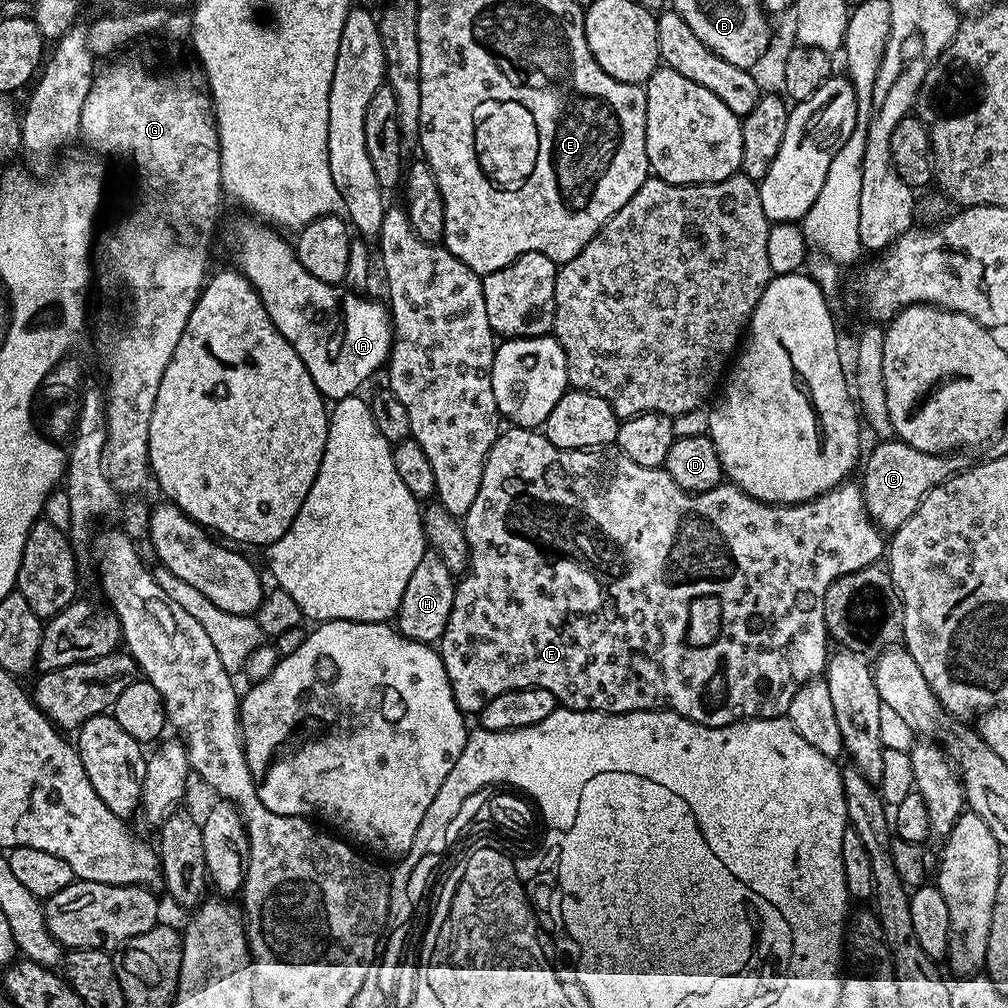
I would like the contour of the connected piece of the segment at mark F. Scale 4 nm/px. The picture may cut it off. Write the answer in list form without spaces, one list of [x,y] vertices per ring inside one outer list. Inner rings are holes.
[[[515,426],[505,427],[496,437],[494,446],[486,458],[486,466],[482,470],[482,486],[478,486],[478,498],[474,498],[474,506],[470,506],[470,510],[462,517],[462,525],[468,543],[468,568],[466,573],[459,577],[454,594],[454,606],[450,610],[450,622],[446,622],[446,630],[438,641],[438,651],[442,658],[442,666],[446,666],[446,674],[450,678],[450,690],[454,694],[454,702],[465,714],[471,714],[471,712],[479,714],[498,694],[506,694],[510,690],[522,690],[523,688],[541,688],[550,690],[550,694],[554,694],[557,705],[573,708],[579,712],[667,710],[711,728],[737,724],[739,720],[765,720],[775,716],[784,716],[794,694],[798,694],[798,690],[806,681],[817,679],[828,664],[830,637],[828,624],[824,620],[826,590],[830,590],[830,586],[838,578],[877,563],[886,552],[885,537],[882,535],[881,529],[877,528],[875,522],[870,518],[864,505],[864,489],[859,483],[852,483],[842,483],[837,488],[831,488],[826,494],[816,496],[801,504],[763,504],[731,482],[721,482],[716,488],[705,492],[687,492],[682,490],[682,486],[678,486],[678,482],[674,482],[674,478],[670,478],[670,474],[664,471],[663,467],[638,466],[638,462],[630,462],[630,458],[626,458],[626,454],[622,454],[619,450],[589,450],[587,448],[566,450],[550,443],[543,431]]]

